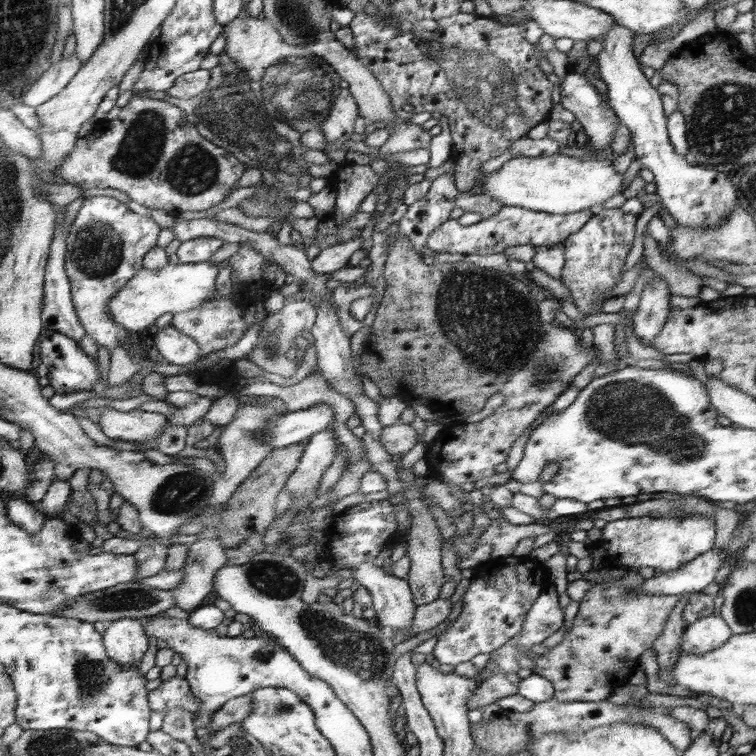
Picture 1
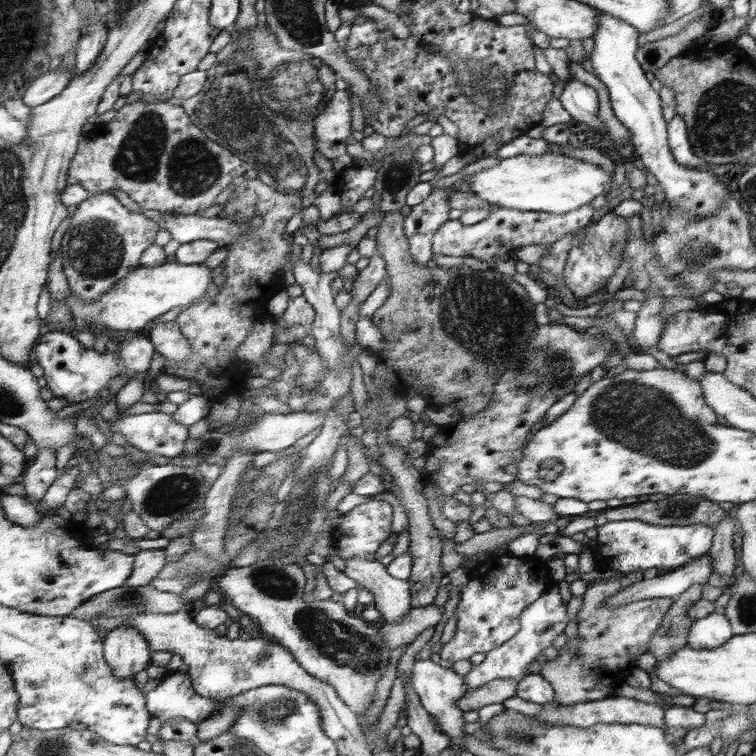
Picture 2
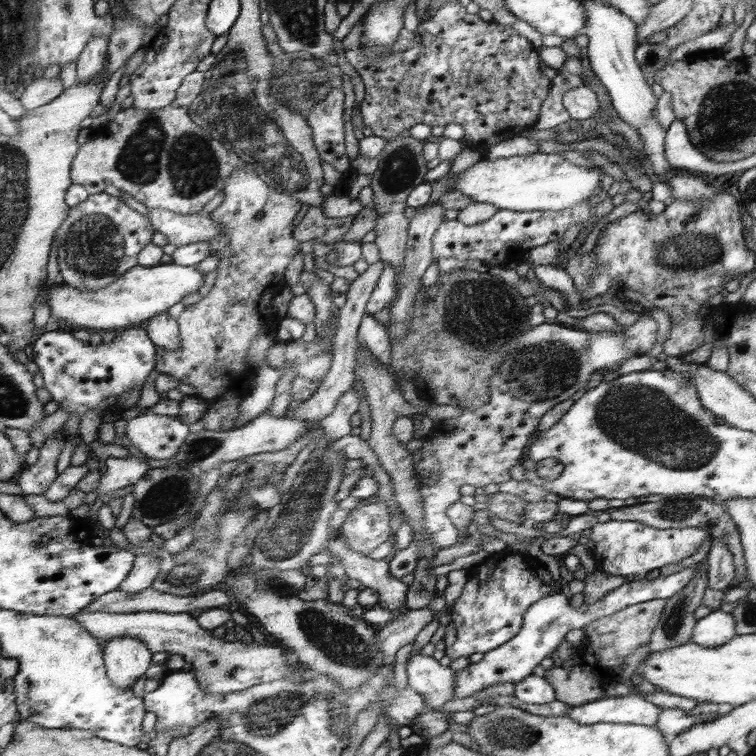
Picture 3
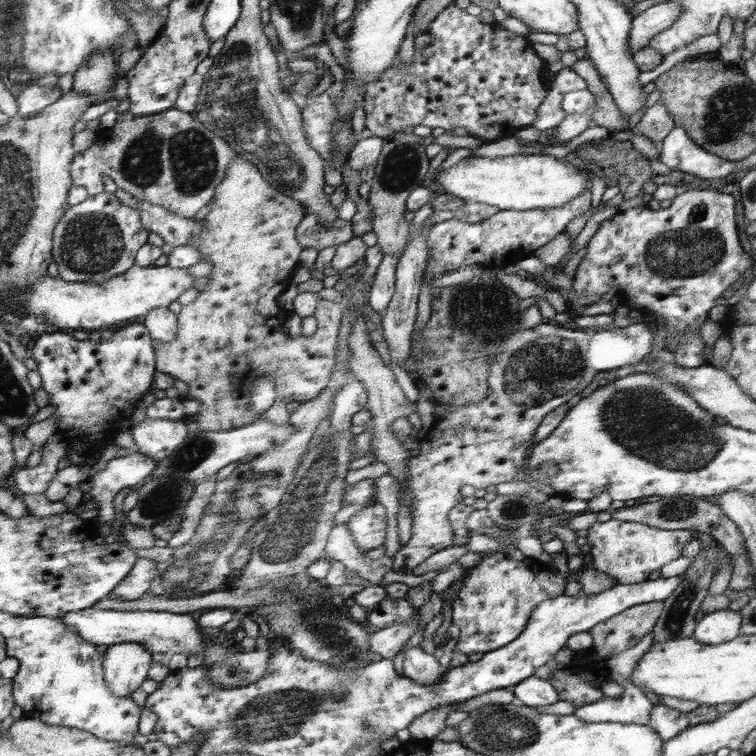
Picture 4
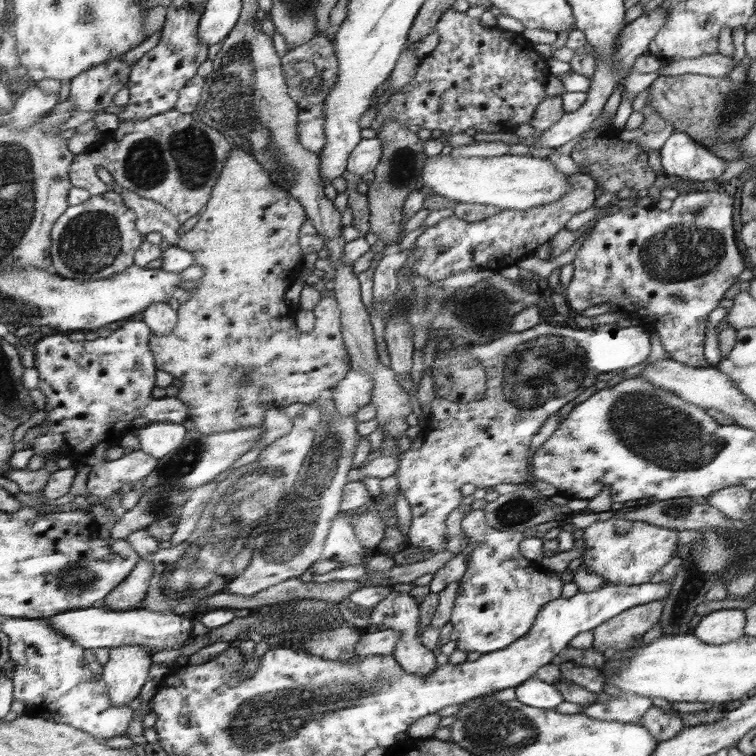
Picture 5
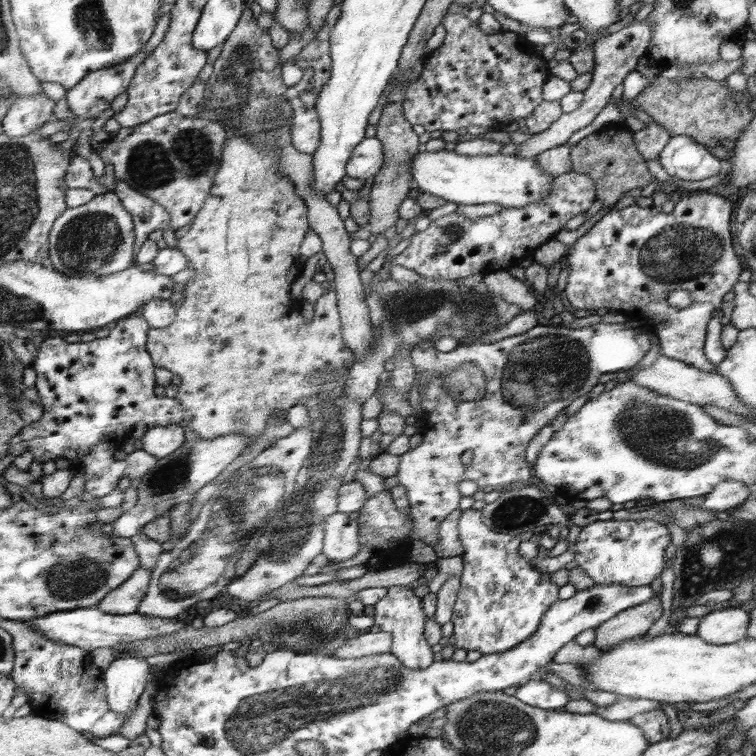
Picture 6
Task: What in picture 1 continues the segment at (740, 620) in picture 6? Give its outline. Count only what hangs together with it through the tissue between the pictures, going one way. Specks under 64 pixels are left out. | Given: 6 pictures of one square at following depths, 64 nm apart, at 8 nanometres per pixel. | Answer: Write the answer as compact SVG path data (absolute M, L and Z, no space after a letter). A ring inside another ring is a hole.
M712 614L687 626L681 643L681 654L702 655L720 648L732 637L728 624Z

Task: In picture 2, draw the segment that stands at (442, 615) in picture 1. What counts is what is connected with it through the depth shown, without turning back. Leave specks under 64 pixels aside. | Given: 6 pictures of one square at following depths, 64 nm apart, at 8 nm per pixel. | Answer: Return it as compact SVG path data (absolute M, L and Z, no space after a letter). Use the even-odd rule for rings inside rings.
M434 603L426 607L413 608L402 622L380 625L383 644L390 650L410 645L424 630L436 625L444 614L443 607Z

